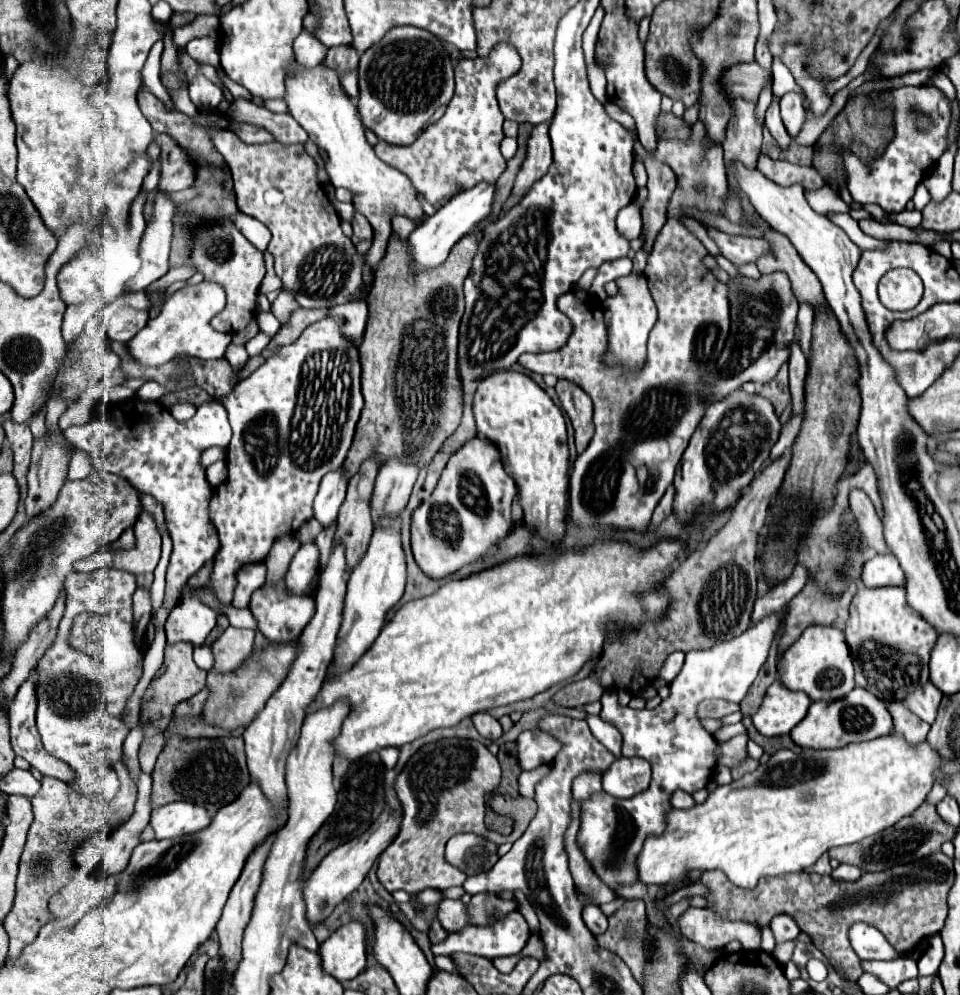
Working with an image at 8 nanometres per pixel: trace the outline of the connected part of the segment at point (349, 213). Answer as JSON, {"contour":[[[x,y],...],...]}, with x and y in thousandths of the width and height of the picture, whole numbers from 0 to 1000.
{"contour":[[[343,189],[343,202],[350,210],[350,213],[352,214],[352,217],[356,219],[358,222],[367,223],[368,217],[369,217],[369,208],[366,203],[353,203],[349,200],[348,197],[348,189]]]}

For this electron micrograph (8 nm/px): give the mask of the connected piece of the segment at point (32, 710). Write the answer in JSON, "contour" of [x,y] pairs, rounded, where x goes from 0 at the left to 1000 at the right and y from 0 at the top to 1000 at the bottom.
{"contour":[[[33,676],[25,686],[23,690],[19,692],[10,713],[8,713],[8,723],[10,723],[10,747],[15,751],[15,757],[19,761],[25,761],[33,771],[38,771],[44,779],[52,779],[52,781],[60,781],[65,785],[75,785],[77,783],[77,777],[75,777],[75,771],[69,767],[69,765],[63,765],[54,759],[50,759],[44,751],[44,745],[42,745],[42,737],[38,733],[38,707],[40,707],[40,701],[38,701],[38,684],[40,684],[40,678]]]}

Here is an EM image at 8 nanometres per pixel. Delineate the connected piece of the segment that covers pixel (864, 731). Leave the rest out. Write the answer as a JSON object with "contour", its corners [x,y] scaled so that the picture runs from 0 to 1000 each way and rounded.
{"contour":[[[890,690],[883,701],[877,701],[873,705],[865,707],[846,707],[840,721],[825,733],[823,741],[833,751],[844,753],[877,753],[885,747],[898,747],[906,745],[919,739],[925,739],[931,735],[929,721],[925,717],[925,711],[915,703],[908,701],[908,696]]]}

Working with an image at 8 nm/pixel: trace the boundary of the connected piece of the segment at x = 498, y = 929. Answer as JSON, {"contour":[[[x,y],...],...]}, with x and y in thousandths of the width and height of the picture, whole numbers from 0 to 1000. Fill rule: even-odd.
{"contour":[[[538,916],[529,918],[525,924],[517,922],[513,928],[504,930],[504,932],[494,932],[494,930],[488,930],[483,932],[481,936],[475,936],[475,938],[469,938],[467,940],[467,946],[458,948],[458,950],[450,950],[450,958],[452,960],[471,960],[471,958],[492,958],[492,960],[500,960],[500,962],[506,962],[506,964],[515,964],[515,962],[521,962],[521,960],[540,960],[548,946],[552,942],[552,934],[550,934],[550,928],[546,926],[546,922]]]}

